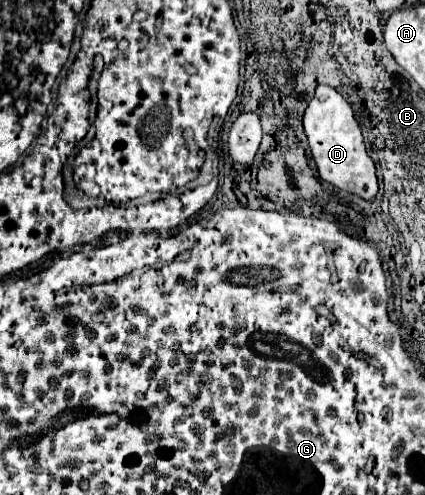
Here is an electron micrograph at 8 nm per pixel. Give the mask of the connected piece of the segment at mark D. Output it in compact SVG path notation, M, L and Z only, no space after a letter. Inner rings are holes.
M320 85L316 89L316 95L304 113L304 131L320 179L368 201L376 197L378 179L376 179L374 161L366 153L364 137L350 103L334 87Z

